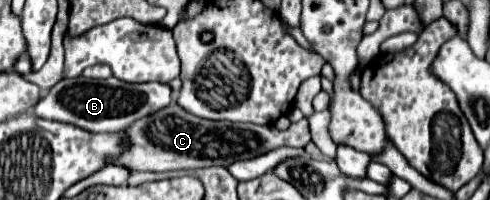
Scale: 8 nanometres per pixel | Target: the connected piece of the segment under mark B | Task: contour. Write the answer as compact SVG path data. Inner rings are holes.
M115 77L109 79L61 79L49 93L35 105L35 115L83 127L93 133L125 131L137 119L143 119L171 103L171 87L165 83L125 83Z

